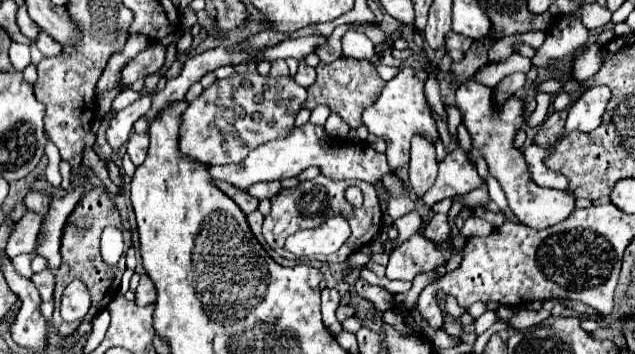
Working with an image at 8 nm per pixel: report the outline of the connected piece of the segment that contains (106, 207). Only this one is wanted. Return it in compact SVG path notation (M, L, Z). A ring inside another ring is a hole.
M94 187L90 189L86 195L82 195L80 203L76 205L74 213L70 215L66 227L64 227L64 237L62 237L62 265L60 269L56 271L56 289L54 289L54 327L58 329L60 335L70 335L78 329L78 325L82 321L74 321L74 323L66 323L62 317L60 317L60 295L64 291L64 287L74 281L74 279L80 279L84 281L86 285L90 285L90 297L92 297L92 307L88 311L88 315L84 317L86 321L92 321L102 309L108 307L108 303L118 295L118 287L120 287L120 279L122 279L122 273L126 269L124 265L124 259L120 259L116 265L106 265L102 255L100 255L100 235L102 231L108 227L108 225L120 225L120 215L118 215L118 209L114 205L114 201L110 199L110 195L100 189L100 187Z

